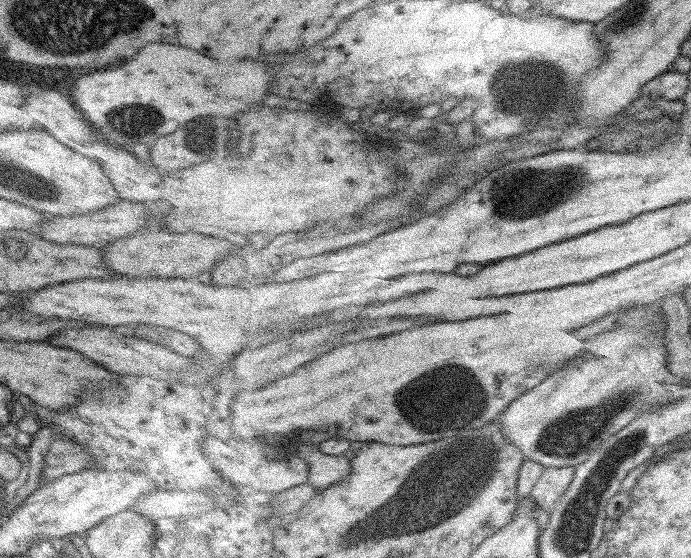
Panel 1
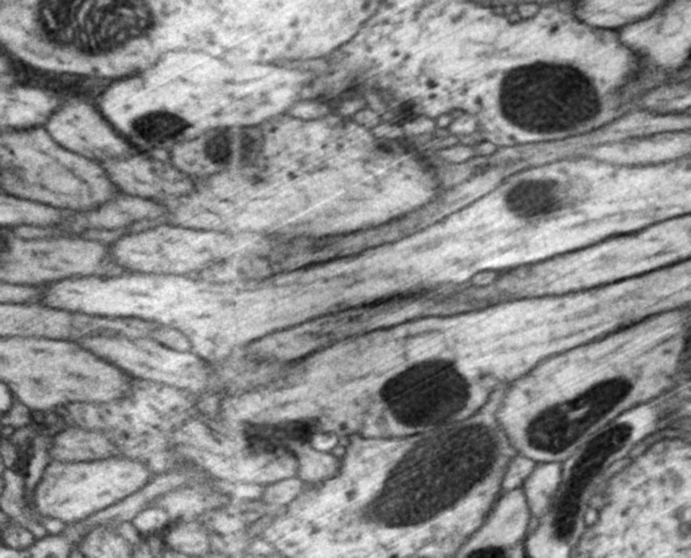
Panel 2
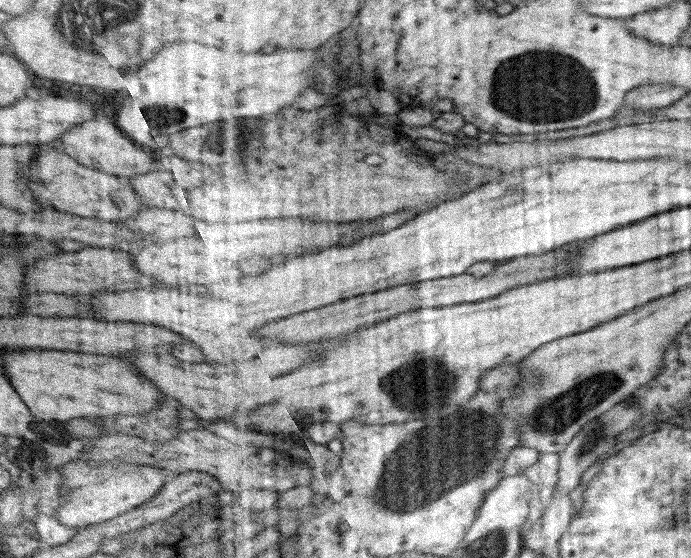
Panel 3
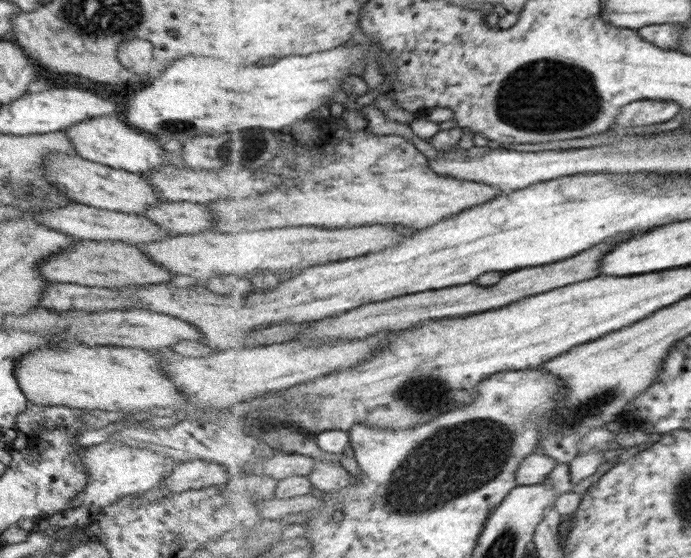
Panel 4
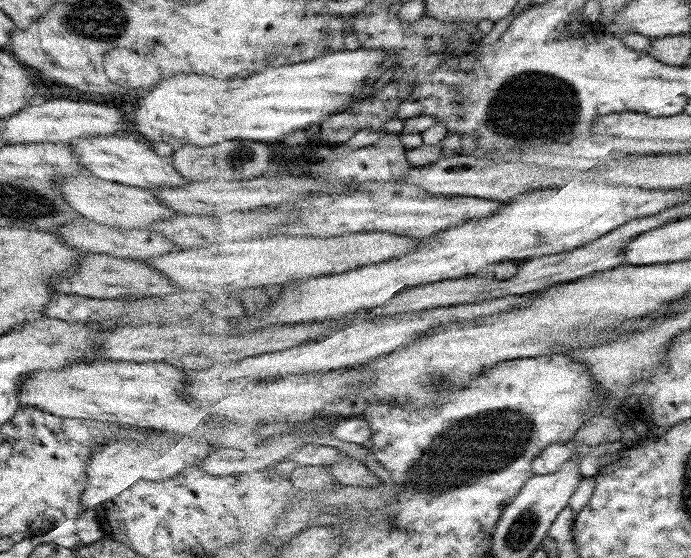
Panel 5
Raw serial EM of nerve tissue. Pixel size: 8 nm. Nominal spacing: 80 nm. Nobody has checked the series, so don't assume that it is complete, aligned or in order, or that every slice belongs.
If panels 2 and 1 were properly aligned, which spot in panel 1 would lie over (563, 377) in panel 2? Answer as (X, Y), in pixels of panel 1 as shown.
(578, 383)

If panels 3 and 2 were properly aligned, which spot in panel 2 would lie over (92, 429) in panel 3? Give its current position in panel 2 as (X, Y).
(86, 419)

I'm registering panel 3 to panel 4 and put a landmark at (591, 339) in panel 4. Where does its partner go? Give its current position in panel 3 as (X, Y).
(585, 329)

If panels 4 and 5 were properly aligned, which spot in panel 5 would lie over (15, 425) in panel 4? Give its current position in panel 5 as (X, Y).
(1, 435)

